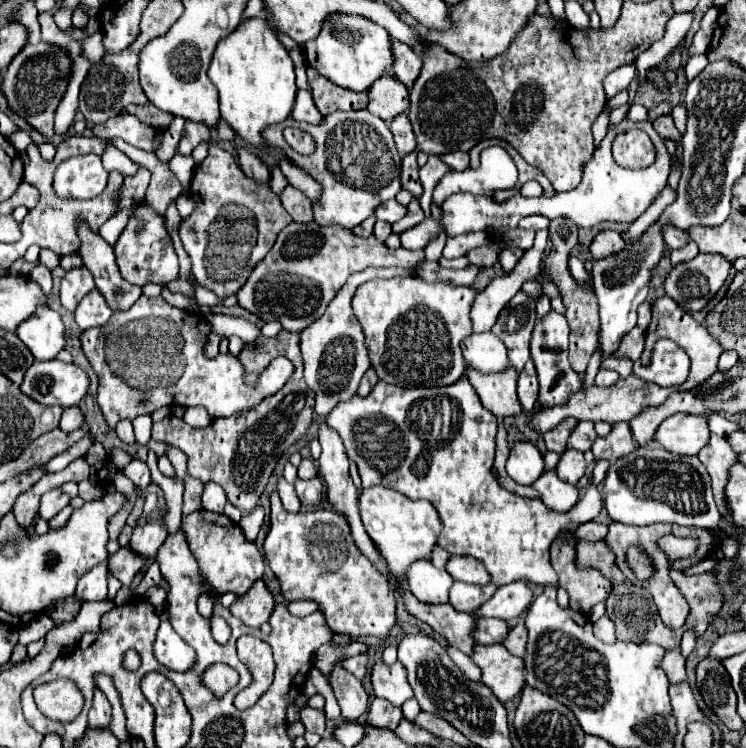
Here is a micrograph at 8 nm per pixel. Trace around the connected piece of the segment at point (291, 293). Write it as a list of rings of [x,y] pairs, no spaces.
[[[317,223],[287,225],[273,249],[251,271],[247,283],[239,289],[239,305],[255,313],[263,321],[279,321],[285,331],[301,333],[323,315],[329,301],[345,285],[347,277],[367,267],[417,267],[425,259],[425,251],[387,249],[383,241],[357,237],[343,227],[319,227]]]

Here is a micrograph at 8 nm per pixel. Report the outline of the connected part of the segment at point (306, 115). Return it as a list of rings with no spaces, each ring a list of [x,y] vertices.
[[[299,89],[297,97],[295,97],[295,107],[291,111],[291,117],[297,121],[307,121],[307,123],[321,123],[323,115],[317,111],[311,93],[307,89]]]

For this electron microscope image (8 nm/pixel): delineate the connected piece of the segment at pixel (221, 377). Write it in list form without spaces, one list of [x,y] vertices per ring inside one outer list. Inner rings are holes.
[[[141,295],[139,301],[129,311],[113,313],[105,327],[87,329],[81,335],[81,347],[83,347],[89,363],[93,365],[93,369],[99,377],[97,401],[99,401],[99,407],[103,411],[103,417],[107,417],[107,425],[115,427],[117,421],[121,421],[121,419],[133,421],[135,417],[145,415],[145,413],[153,413],[165,405],[205,407],[213,419],[219,419],[225,415],[235,415],[239,411],[247,411],[247,409],[255,407],[255,403],[259,403],[263,397],[277,393],[287,383],[287,379],[293,375],[293,363],[289,359],[277,357],[261,373],[255,389],[245,387],[245,383],[243,383],[245,369],[235,355],[231,355],[231,353],[229,355],[217,355],[213,359],[209,359],[205,355],[203,349],[205,349],[209,333],[211,333],[211,325],[207,323],[207,317],[203,317],[201,313],[175,309],[175,307],[167,305],[161,297],[147,299],[145,295]],[[107,333],[111,339],[109,365],[105,361],[105,337],[107,337]]]

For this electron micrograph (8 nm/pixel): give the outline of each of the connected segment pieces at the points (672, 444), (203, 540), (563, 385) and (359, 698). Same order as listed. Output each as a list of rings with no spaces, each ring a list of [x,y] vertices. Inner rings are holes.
[[[671,415],[665,419],[657,433],[655,439],[673,453],[679,455],[697,455],[709,439],[709,415]]]
[[[195,511],[187,517],[183,517],[181,529],[187,535],[189,549],[193,557],[197,559],[201,573],[207,577],[213,589],[219,593],[235,593],[235,595],[245,595],[255,581],[259,581],[265,573],[265,559],[255,547],[253,541],[247,541],[241,527],[233,523],[227,515],[217,515],[211,511]]]
[[[549,311],[535,323],[535,329],[531,333],[531,357],[535,361],[539,375],[539,403],[545,407],[563,405],[569,399],[569,395],[581,387],[579,375],[569,367],[567,361],[567,345],[569,345],[569,325],[561,313]]]
[[[337,665],[331,673],[331,687],[335,691],[335,697],[341,707],[343,719],[359,719],[367,711],[367,691],[363,683],[345,671],[341,665]],[[355,711],[355,713],[351,713]]]

